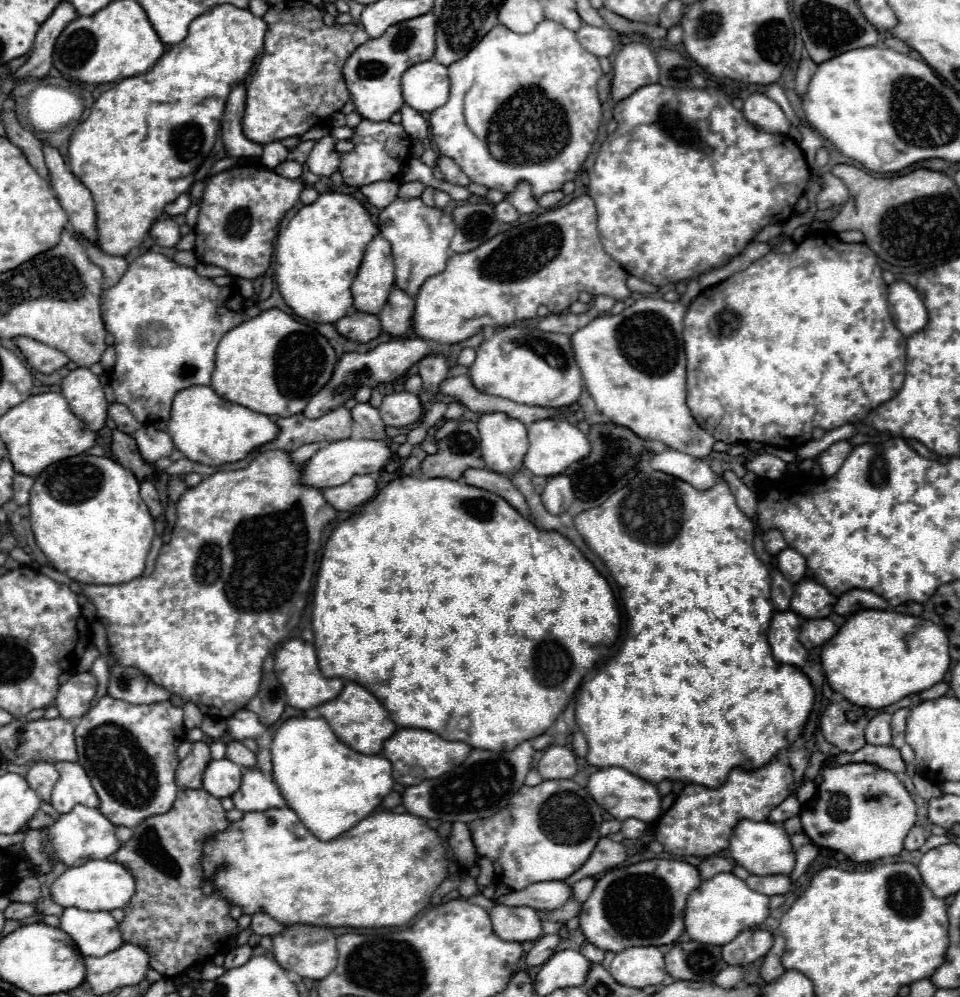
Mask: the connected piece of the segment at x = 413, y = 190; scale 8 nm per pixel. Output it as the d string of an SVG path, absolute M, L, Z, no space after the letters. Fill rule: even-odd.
M420 181L402 183L402 185L400 185L400 193L398 193L398 197L400 197L400 199L416 199L416 197L422 195L424 189L426 189L426 187L424 187Z

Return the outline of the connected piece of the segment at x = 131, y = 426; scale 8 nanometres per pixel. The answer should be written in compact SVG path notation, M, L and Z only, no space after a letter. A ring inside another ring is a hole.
M112 403L110 409L108 409L108 415L114 419L116 427L118 427L122 433L132 435L136 429L142 427L142 423L136 421L136 419L132 417L132 413L128 411L128 407L122 405L122 403Z

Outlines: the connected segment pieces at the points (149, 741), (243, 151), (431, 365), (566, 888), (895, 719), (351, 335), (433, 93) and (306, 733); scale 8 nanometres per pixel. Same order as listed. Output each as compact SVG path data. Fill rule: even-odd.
M104 695L94 703L94 707L80 719L76 725L76 747L78 747L78 763L86 769L92 787L100 799L100 813L106 815L114 825L136 827L146 817L166 813L178 793L174 783L174 771L178 765L176 749L178 743L184 741L184 711L182 707L172 705L172 701L152 703L152 705L132 705L110 695Z
M244 85L232 89L222 121L222 141L232 157L262 157L262 145L250 141L242 133L242 113L244 113Z
M424 357L418 363L418 373L422 377L422 387L426 387L426 391L422 391L418 397L422 401L422 405L434 401L434 397L438 395L438 383L442 383L442 379L448 377L448 365L444 357Z
M544 881L544 883L534 883L522 891L512 891L504 895L498 903L516 907L516 905L526 905L532 909L558 909L566 905L566 901L572 897L572 885L566 881Z
M898 709L892 715L892 733L894 735L904 735L906 733L906 715L910 709Z
M350 313L336 321L336 331L352 341L358 343L368 343L380 335L380 321L376 315L366 315L366 313Z
M434 59L412 65L402 75L402 95L406 105L420 113L442 107L450 95L448 69Z
M322 717L286 719L274 735L270 753L274 783L278 783L286 805L322 841L336 839L370 815L394 787L392 767L386 757L362 755L340 743Z

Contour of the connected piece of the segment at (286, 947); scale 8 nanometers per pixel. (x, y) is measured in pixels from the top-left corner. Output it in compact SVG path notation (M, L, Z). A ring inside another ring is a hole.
M290 925L284 933L274 937L274 957L276 961L300 977L308 979L324 979L336 963L336 935L326 927L306 927L306 925Z

